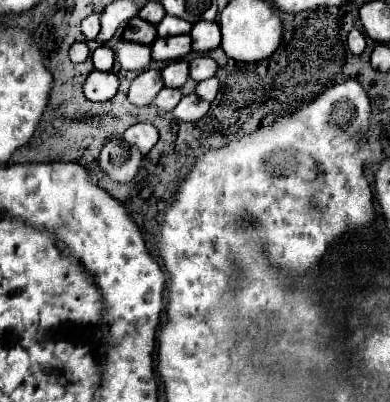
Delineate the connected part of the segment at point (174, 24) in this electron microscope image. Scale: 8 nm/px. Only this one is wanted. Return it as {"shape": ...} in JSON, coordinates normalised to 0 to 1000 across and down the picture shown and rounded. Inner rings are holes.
{"shape":[[[423,40],[408,60],[403,60],[403,85],[413,95],[423,90],[449,90],[449,85],[485,85],[490,80],[490,60],[464,50],[464,45],[449,45],[449,40]]]}

